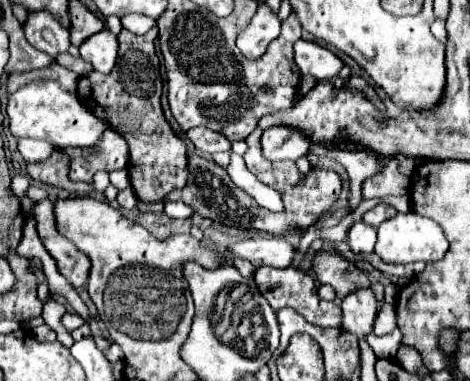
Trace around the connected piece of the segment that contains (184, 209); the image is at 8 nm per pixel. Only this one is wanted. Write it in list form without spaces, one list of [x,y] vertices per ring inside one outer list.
[[[167,201],[167,203],[165,203],[165,213],[167,213],[169,217],[173,217],[173,219],[187,219],[187,217],[193,215],[191,207],[189,207],[189,205],[183,205],[181,201],[177,201],[177,203]]]

